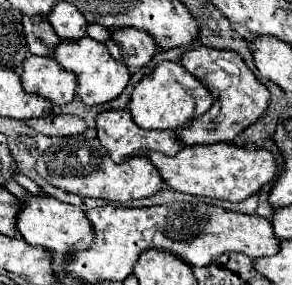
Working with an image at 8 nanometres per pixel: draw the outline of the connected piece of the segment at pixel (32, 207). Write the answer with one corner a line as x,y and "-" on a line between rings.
30,195
26,201
22,201
22,211
18,213
16,229
20,231
24,241
30,241
30,245
38,245
48,251
56,251
56,253
64,253
64,255
74,255
78,251
86,251
96,239
92,223
84,215
84,211
74,205
62,203
54,197

